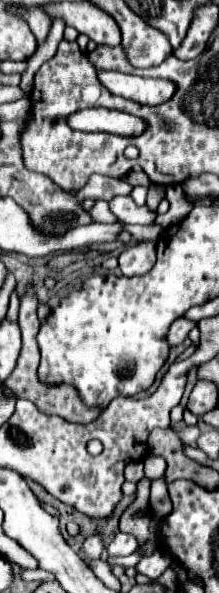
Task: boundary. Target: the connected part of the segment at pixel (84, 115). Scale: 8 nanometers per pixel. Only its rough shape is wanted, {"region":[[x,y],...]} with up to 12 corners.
{"region":[[104,107],[68,117],[74,130],[106,131],[124,137],[146,129],[142,119]]}

